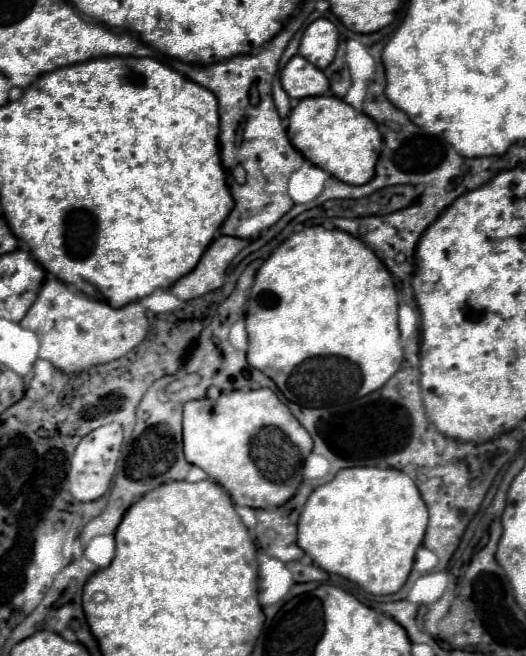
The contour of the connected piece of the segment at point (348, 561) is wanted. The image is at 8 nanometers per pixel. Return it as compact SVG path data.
M356 466L340 470L332 482L318 486L308 496L298 520L298 546L322 570L344 576L360 584L370 594L384 596L394 594L404 586L414 564L416 548L422 544L426 524L428 524L426 504L422 502L416 482L412 478L394 468Z

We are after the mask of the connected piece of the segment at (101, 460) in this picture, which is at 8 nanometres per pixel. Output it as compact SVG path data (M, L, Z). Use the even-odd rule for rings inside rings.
M108 424L92 434L86 434L82 442L78 444L72 462L70 462L70 472L68 472L68 482L70 482L70 494L80 500L80 502L92 502L98 500L110 486L112 474L116 470L116 460L120 454L120 444L122 444L122 426L120 424Z

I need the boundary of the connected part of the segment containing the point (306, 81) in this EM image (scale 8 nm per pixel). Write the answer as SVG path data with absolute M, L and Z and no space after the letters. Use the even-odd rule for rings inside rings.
M296 54L290 58L286 68L280 74L282 88L290 98L308 98L308 96L320 96L330 90L328 78L322 70L312 66L306 58Z

